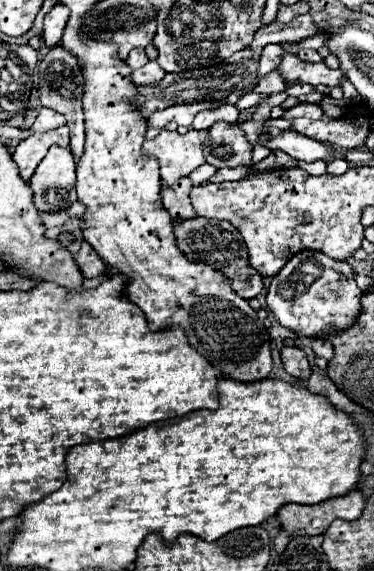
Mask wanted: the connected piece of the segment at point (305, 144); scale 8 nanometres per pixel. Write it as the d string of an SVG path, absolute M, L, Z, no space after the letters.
M284 130L278 136L270 136L262 142L262 138L258 140L260 144L264 144L270 150L282 150L288 156L296 158L296 160L304 160L304 162L314 162L314 160L326 160L332 156L332 146L310 140L308 136L298 134L296 130Z

